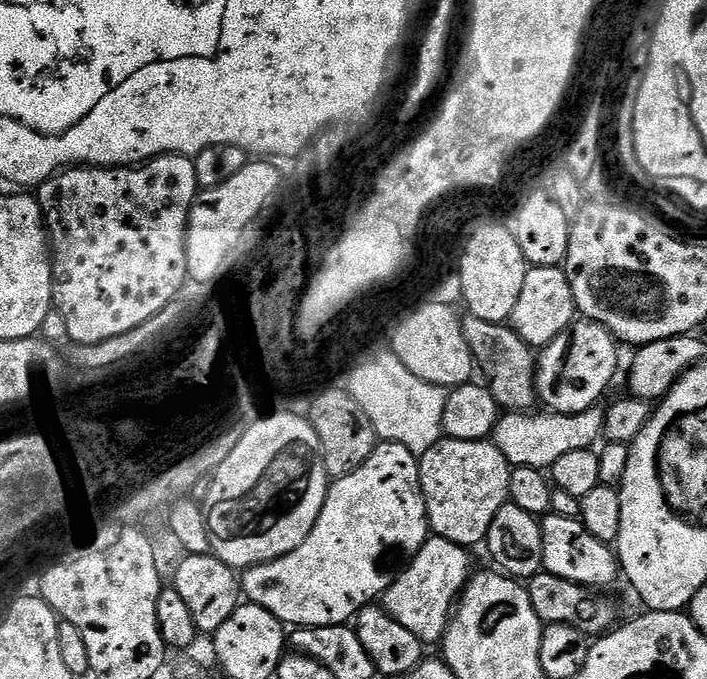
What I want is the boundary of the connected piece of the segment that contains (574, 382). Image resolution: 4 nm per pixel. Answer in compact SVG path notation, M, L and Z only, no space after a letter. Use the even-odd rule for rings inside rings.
M583 318L577 319L571 324L566 331L562 334L558 334L558 338L554 338L548 344L545 344L542 351L538 356L538 363L536 365L536 395L541 405L545 404L545 409L553 412L560 412L563 416L569 416L570 414L578 414L579 412L585 412L588 408L595 408L601 403L600 399L604 396L604 391L612 384L612 379L616 376L616 367L620 364L620 351L622 351L621 345L618 343L615 336L612 335L610 330L606 330L606 326L602 326L598 322L593 320L585 320Z

